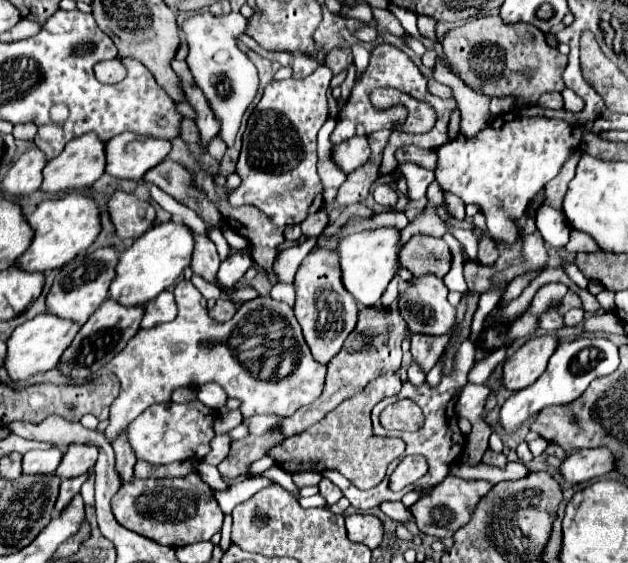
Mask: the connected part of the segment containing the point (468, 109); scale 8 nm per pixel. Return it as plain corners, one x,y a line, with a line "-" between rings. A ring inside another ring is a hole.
437,60
435,66
435,80
441,84
447,84
453,90
453,96
457,100
457,108
461,110
461,134
475,136
481,128
485,128
491,120
489,112
489,96
473,92
469,86
465,86
455,74
451,74
441,60

